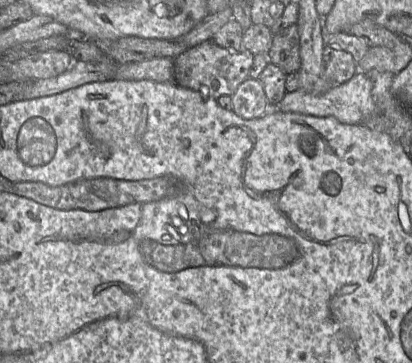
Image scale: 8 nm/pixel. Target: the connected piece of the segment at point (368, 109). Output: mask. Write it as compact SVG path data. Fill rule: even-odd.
M357 71L348 81L339 86L333 86L320 95L314 95L301 89L286 92L280 103L277 106L272 106L272 109L320 117L332 116L341 123L361 124L375 117L376 114L380 114L371 94L372 87L372 80L365 73Z

